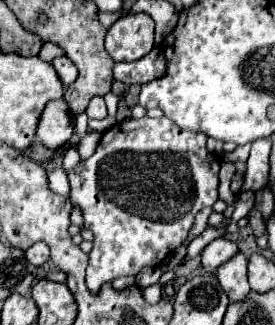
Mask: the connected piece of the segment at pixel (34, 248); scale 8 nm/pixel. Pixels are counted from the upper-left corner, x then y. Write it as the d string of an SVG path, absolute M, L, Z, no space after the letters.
M38 241L38 243L30 245L30 247L24 251L24 255L26 255L26 259L28 259L32 265L40 267L40 265L44 265L44 263L48 261L50 251L48 251L48 245L46 245L44 241Z

